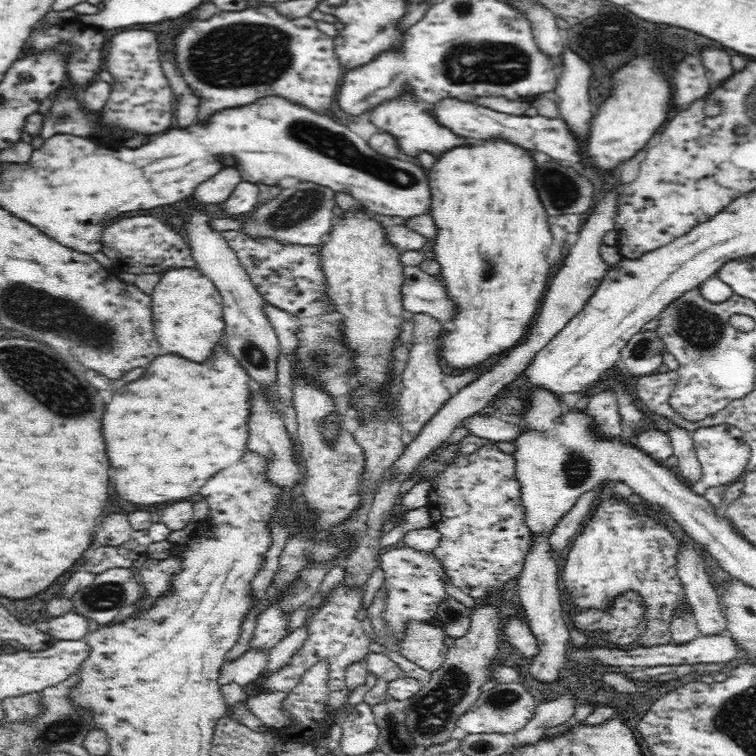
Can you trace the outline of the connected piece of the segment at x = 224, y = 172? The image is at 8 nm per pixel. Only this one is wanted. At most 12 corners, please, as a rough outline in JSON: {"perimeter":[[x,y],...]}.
{"perimeter":[[225,166],[198,184],[187,200],[200,205],[225,202],[243,181]]}

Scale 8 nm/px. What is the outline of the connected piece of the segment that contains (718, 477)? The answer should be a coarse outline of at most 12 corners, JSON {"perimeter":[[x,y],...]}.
{"perimeter":[[727,424],[690,436],[701,479],[688,485],[704,496],[746,472],[751,448]]}

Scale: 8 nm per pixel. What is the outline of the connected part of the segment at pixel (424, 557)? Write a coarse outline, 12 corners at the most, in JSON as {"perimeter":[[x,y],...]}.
{"perimeter":[[433,552],[378,554],[390,648],[410,622],[438,625],[449,576]]}

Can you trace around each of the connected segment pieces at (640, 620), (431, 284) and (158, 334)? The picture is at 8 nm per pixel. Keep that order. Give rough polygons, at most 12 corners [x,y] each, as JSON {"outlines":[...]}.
{"outlines":[[[627,592],[609,611],[573,616],[579,630],[601,628],[607,642],[632,644],[644,630],[642,601]],[[402,264],[402,310],[451,320],[442,283]],[[194,268],[151,294],[156,340],[206,362],[222,340],[222,297]]]}

